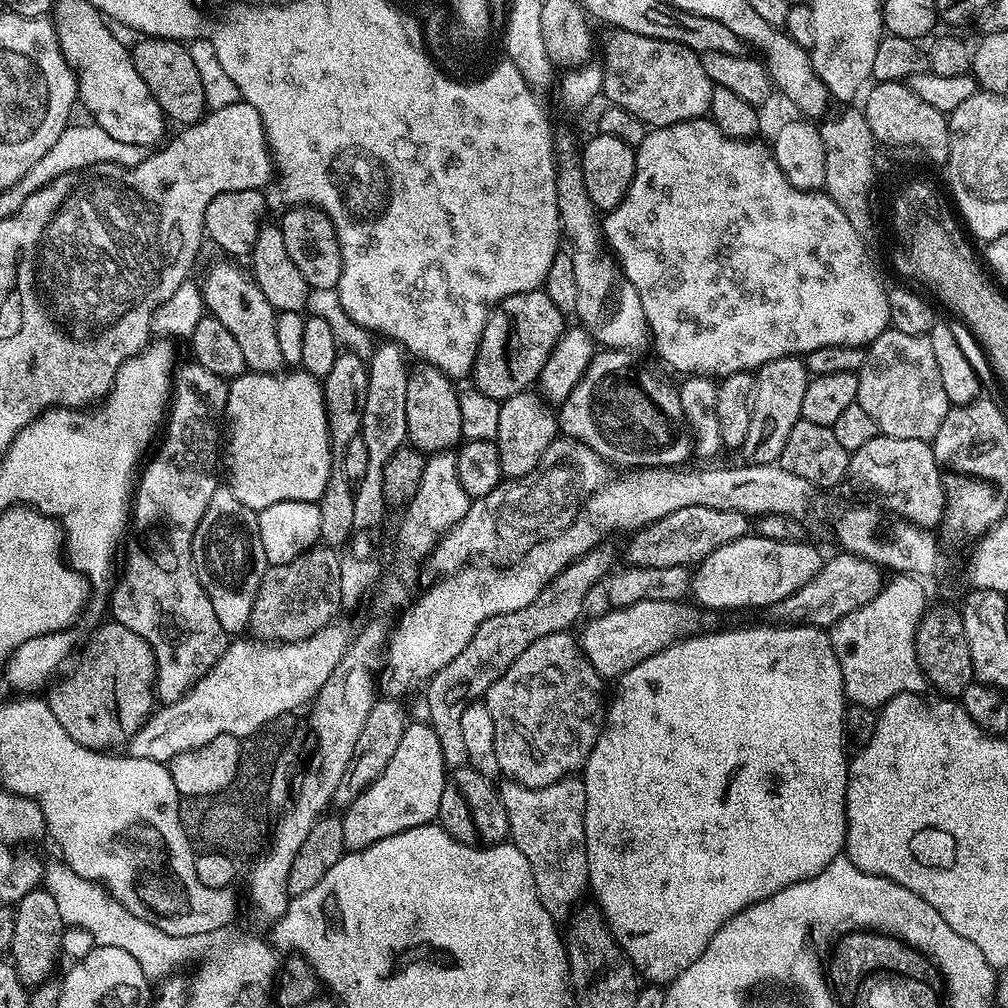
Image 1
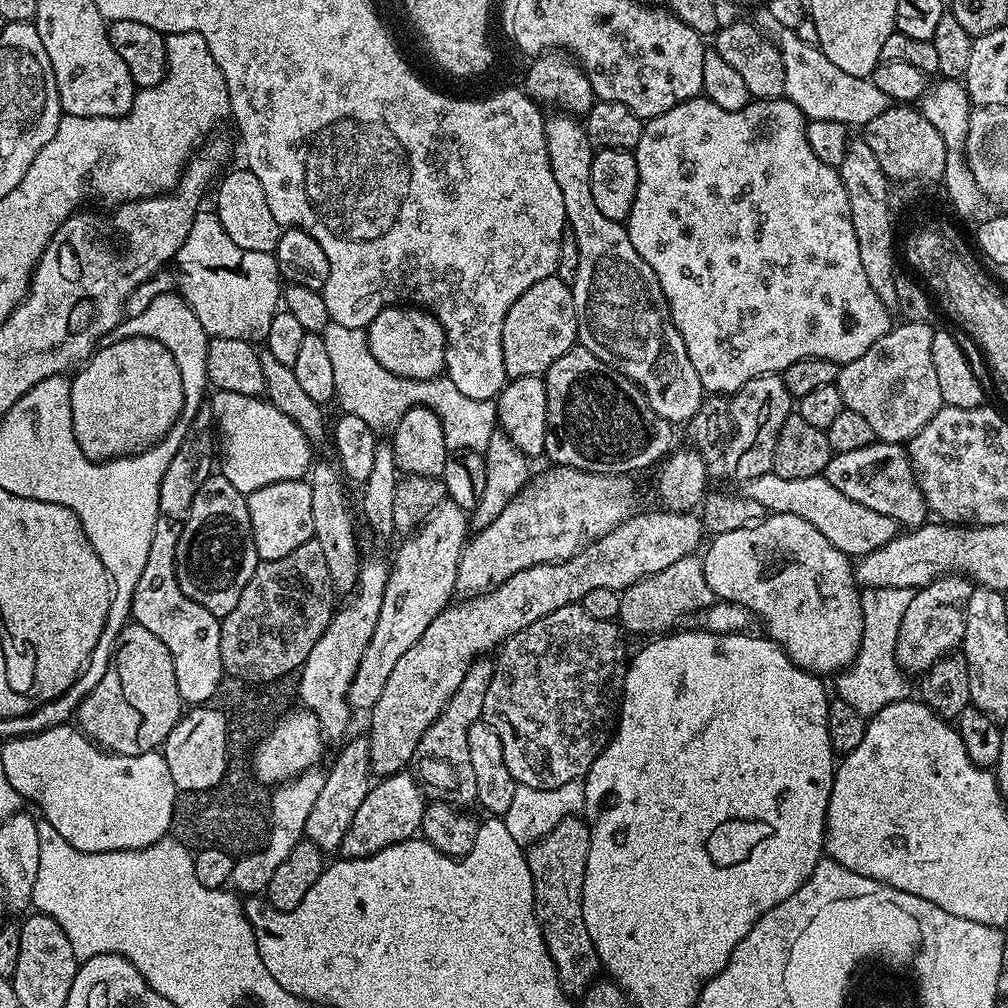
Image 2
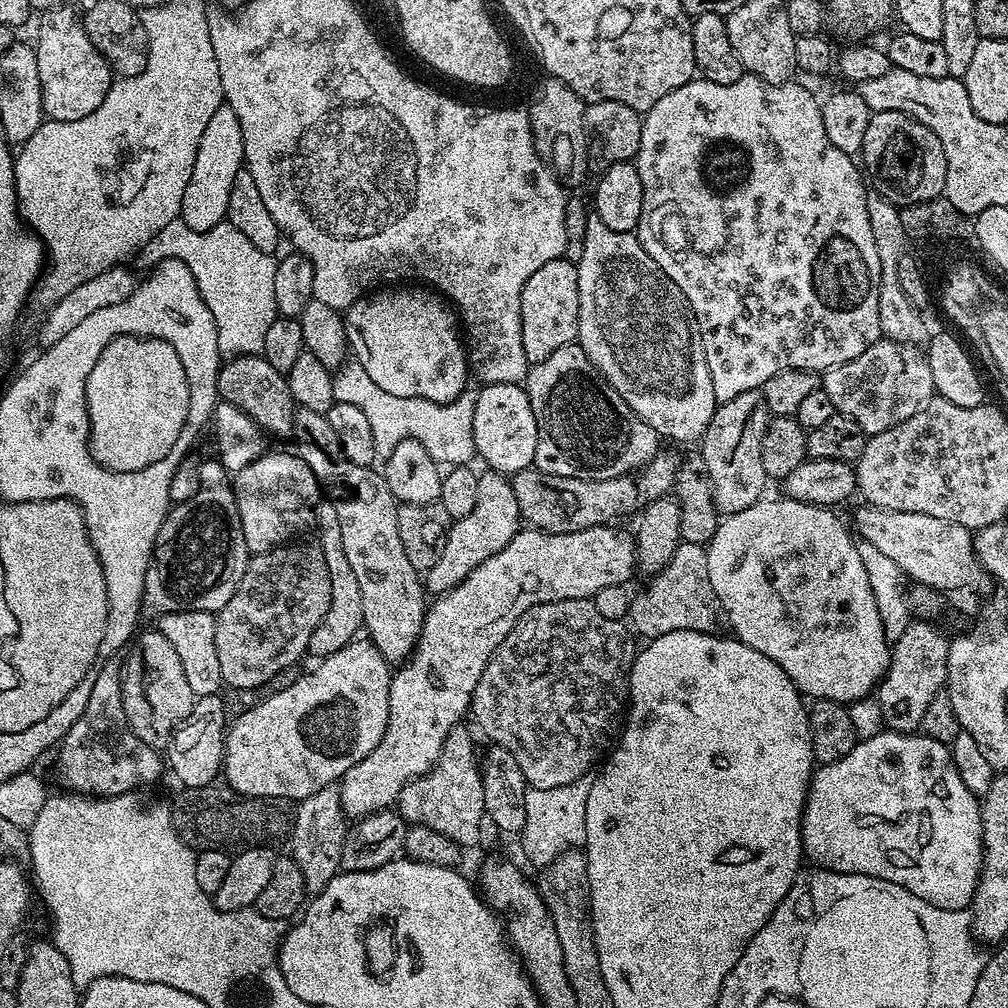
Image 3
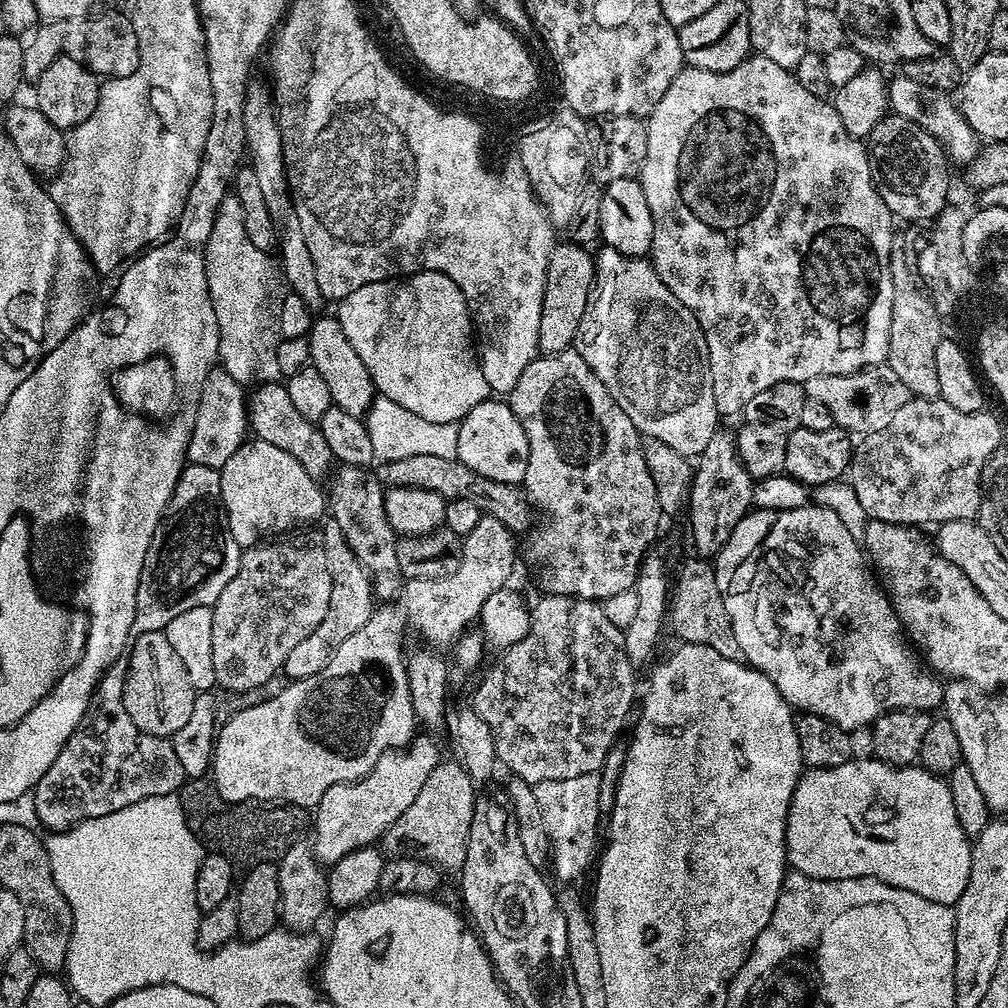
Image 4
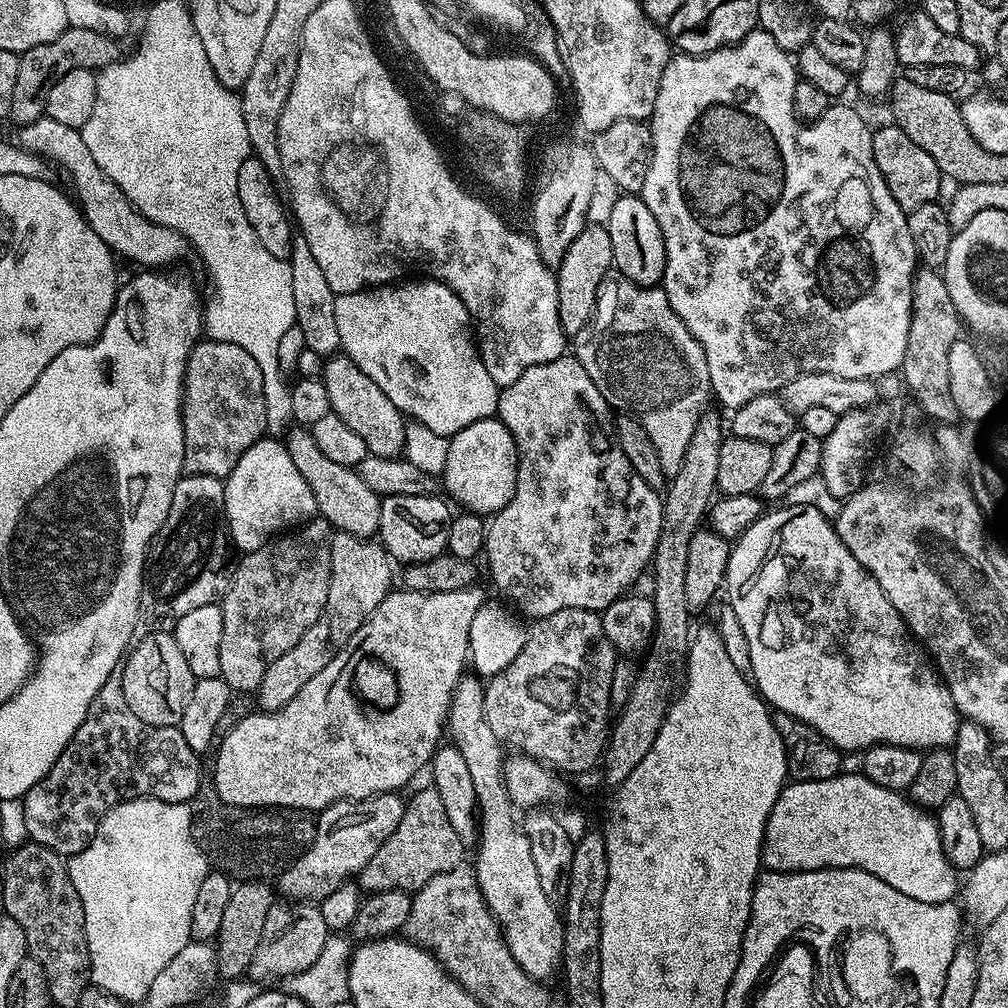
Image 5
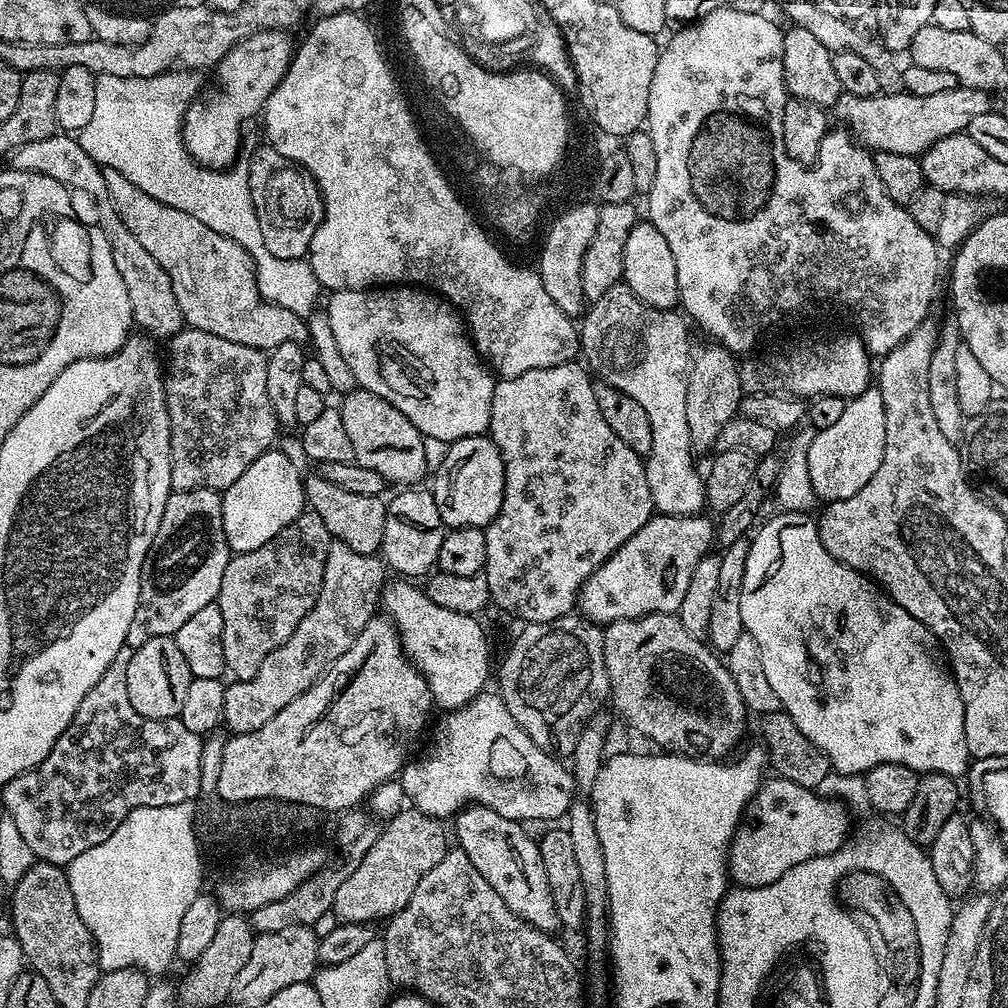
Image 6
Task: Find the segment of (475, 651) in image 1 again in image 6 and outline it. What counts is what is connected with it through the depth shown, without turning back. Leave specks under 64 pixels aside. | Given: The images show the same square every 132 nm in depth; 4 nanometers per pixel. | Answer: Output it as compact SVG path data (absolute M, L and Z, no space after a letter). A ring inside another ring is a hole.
M413 806L405 807L391 817L381 827L380 836L374 842L374 846L370 846L366 855L354 865L348 873L346 882L338 886L338 894L334 894L331 911L336 915L339 923L372 924L377 922L376 920L384 922L395 916L397 912L401 912L406 902L410 902L418 882L422 882L424 875L434 870L434 866L438 866L438 862L442 862L442 858L448 853L450 836L449 833L448 836L444 833L443 826L445 825L439 819L427 816Z

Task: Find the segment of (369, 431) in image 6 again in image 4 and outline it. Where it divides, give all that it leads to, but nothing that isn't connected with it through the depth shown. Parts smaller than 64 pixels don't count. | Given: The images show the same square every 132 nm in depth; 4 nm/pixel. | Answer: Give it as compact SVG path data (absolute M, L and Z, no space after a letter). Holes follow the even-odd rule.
M328 314L322 317L319 315L313 319L312 329L308 331L306 339L310 346L310 367L318 370L318 374L322 374L326 386L330 389L333 405L346 410L346 414L354 414L361 418L367 417L370 406L378 393L370 378L370 370L366 370L354 346L350 346L346 334L342 334L342 326L336 321L335 315Z

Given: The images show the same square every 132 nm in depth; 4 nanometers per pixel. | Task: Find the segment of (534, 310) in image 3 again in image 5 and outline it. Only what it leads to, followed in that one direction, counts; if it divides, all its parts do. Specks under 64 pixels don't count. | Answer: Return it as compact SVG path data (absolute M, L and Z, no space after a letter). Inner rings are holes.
M588 224L582 230L582 234L578 234L574 242L570 242L570 250L566 250L562 262L555 269L558 286L558 322L565 337L576 337L582 326L590 322L590 314L600 293L600 283L612 267L610 234L607 227L602 224Z

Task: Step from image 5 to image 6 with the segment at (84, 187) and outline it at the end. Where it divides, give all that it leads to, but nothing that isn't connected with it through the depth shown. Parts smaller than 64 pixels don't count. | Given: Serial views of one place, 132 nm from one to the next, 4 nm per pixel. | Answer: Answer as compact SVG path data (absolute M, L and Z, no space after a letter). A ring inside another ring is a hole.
M106 168L104 169L104 177L106 178L106 190L110 190L110 202L114 206L114 210L118 210L118 218L122 218L122 222L126 222L126 230L130 230L130 234L134 234L134 238L138 238L138 242L150 254L150 258L154 258L154 262L158 262L158 266L162 266L166 270L166 274L170 278L170 286L174 286L174 298L178 298L178 310L182 310L184 323L187 327L206 330L206 334L218 334L218 338L226 338L226 342L238 342L242 346L250 346L261 350L277 348L282 346L282 342L304 344L307 341L308 325L305 317L294 314L277 304L272 304L260 296L260 292L256 288L256 265L252 263L252 256L242 246L238 246L238 242L234 242L234 238L226 238L222 234L218 234L218 230L210 230L210 226L198 222L198 218L194 218L194 214L174 210L174 206L166 206L162 202L150 198L150 194L146 194L146 190L138 190L138 186L134 186L134 182L130 182L130 178L122 178L122 174L118 174L118 170Z

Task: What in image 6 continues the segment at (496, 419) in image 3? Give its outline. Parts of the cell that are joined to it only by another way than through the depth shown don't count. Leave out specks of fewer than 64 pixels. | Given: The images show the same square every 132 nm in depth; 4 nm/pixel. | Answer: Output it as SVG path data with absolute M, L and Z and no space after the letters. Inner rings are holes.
M471 436L449 443L448 453L440 468L435 469L436 481L430 484L434 502L438 502L438 514L442 514L445 529L454 528L487 528L498 514L504 497L504 463L498 446L494 446L491 436Z

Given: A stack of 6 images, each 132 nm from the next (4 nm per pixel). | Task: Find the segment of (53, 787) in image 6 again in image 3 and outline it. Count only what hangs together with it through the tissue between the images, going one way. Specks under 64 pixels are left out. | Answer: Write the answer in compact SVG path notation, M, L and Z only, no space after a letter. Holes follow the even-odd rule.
M204 458L200 460L200 489L198 490L198 494L194 494L194 498L190 498L189 500L179 501L179 503L169 511L167 518L164 519L164 525L158 534L156 542L159 547L157 547L154 552L154 566L150 566L146 570L146 582L144 583L143 607L147 609L147 611L149 608L150 611L156 612L155 614L163 614L165 612L210 612L215 614L220 611L222 606L226 606L226 602L230 602L230 598L234 594L234 590L246 570L250 553L246 546L246 538L242 538L242 526L238 518L238 506L236 505L236 495L232 489L230 473L220 465L219 459L212 458L212 460L206 460L206 458ZM112 662L105 664L108 664L105 668L100 666L95 669L94 686L90 686L90 702L82 718L70 726L55 753L56 776L68 787L65 789L69 793L89 798L135 793L135 788L144 788L154 783L166 772L161 753L126 730L128 719L122 706L121 673Z

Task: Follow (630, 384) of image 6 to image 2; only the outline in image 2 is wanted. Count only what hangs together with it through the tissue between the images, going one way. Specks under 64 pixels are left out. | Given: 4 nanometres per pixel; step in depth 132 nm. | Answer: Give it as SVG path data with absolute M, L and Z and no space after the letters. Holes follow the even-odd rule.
M552 115L556 116L544 120L550 166L554 170L554 180L558 182L558 190L562 190L562 202L566 206L568 219L567 227L574 230L574 238L578 244L577 274L571 285L578 322L576 339L579 347L590 350L594 358L608 365L625 381L633 380L644 391L654 415L661 416L672 424L687 425L688 421L700 413L700 408L706 399L706 389L702 386L702 378L698 378L698 370L694 370L694 362L690 362L690 354L686 352L686 342L678 326L674 326L672 311L668 309L664 291L658 282L658 274L654 274L654 270L650 270L642 254L634 250L634 242L630 242L627 227L619 220L606 218L606 214L602 214L602 210L598 210L598 205L594 203L592 189L594 149L592 143L588 141L583 123L575 116Z

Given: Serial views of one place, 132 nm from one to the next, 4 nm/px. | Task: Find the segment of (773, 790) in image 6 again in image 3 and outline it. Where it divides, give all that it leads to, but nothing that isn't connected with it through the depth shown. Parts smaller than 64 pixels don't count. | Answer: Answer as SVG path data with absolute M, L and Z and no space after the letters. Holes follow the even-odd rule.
M883 730L883 731L880 731L880 732L879 732L879 733L878 733L878 734L875 734L875 735L874 735L874 737L872 737L872 738L866 738L866 739L865 739L865 740L861 740L861 741L859 741L859 742L858 742L858 743L856 743L856 745L855 745L855 746L854 746L854 750L850 750L850 754L846 754L846 758L842 758L842 759L841 759L841 760L839 760L839 761L838 761L838 762L830 762L830 763L829 763L829 764L820 764L820 765L819 765L819 767L817 767L817 769L818 769L818 770L817 770L817 771L816 771L816 769L815 769L815 771L813 771L813 772L812 772L812 773L811 773L811 775L812 775L812 784L811 784L811 785L810 785L810 787L809 787L809 788L808 788L808 800L807 800L807 802L805 802L805 803L804 803L804 821L803 821L803 822L802 822L802 838L803 838L803 839L804 839L804 854L805 854L805 857L807 857L807 859L808 859L808 860L809 860L809 861L810 861L810 860L811 860L811 859L812 859L812 860L813 860L813 862L814 862L814 863L816 863L816 864L813 864L813 865L816 865L816 866L819 866L819 867L820 867L820 868L821 868L821 869L824 869L824 870L835 870L835 871L837 871L837 872L845 872L845 873L846 873L846 874L858 874L858 875L866 875L866 876L869 876L869 877L870 877L870 878L878 878L878 879L879 879L879 880L885 880L885 879L887 879L887 880L889 880L889 881L890 881L890 882L894 882L894 883L895 883L895 884L903 884L903 886L904 886L904 888L905 888L905 889L906 889L906 890L910 890L910 894L914 894L914 895L915 895L915 896L917 896L917 897L918 897L918 898L922 898L922 902L930 902L930 906L938 906L938 907L939 907L939 908L941 908L941 909L942 909L942 910L958 910L958 909L959 909L959 908L968 908L968 907L969 907L969 905L971 905L971 902L972 902L972 896L973 896L973 895L974 895L974 894L975 894L975 892L976 892L976 883L978 883L978 882L979 882L979 880L980 880L980 871L981 871L981 870L982 870L982 866L983 866L983 865L984 865L984 831L983 831L983 830L982 830L982 814L981 814L981 813L980 813L980 806L981 806L981 801L980 801L980 800L979 800L979 799L978 799L978 798L977 798L977 796L976 796L976 795L974 795L974 794L973 794L973 792L971 792L971 791L970 791L970 790L966 790L966 782L962 782L962 778L961 778L961 777L960 777L960 775L958 775L958 766L954 766L954 758L953 758L953 757L952 757L952 750L951 750L951 747L949 747L949 745L946 745L946 744L943 744L943 742L942 742L942 741L940 741L940 740L935 740L935 739L934 739L934 738L930 738L930 737L929 737L929 736L925 736L925 735L923 735L923 734L913 734L913 733L911 733L911 732L889 732L889 731L887 731L887 730Z

